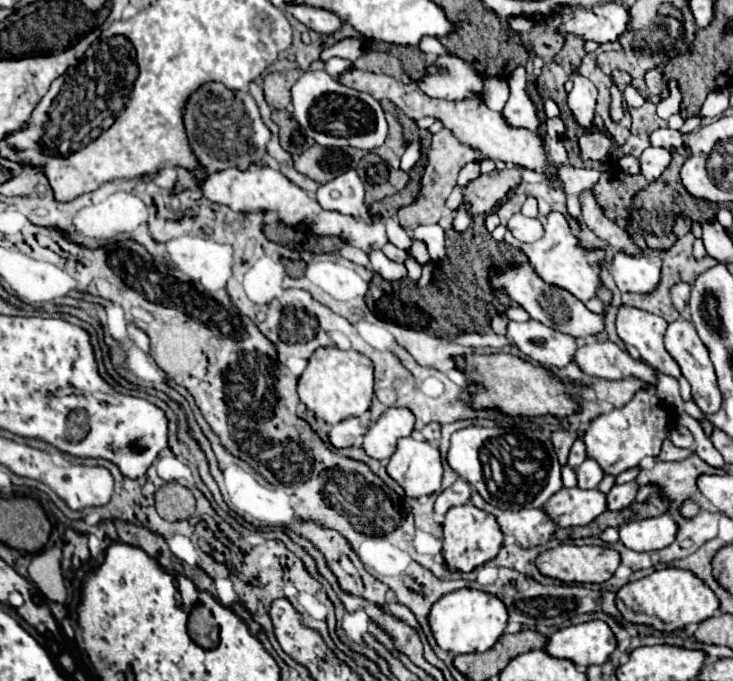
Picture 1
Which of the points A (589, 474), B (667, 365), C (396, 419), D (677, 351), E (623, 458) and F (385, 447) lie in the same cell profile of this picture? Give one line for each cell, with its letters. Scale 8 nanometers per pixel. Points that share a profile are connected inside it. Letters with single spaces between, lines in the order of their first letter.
A
B
C F
D
E

